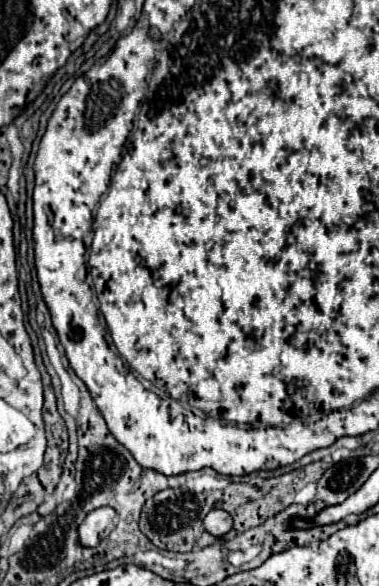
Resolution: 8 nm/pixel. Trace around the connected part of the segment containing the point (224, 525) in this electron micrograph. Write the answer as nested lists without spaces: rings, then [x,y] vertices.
[[[214,509],[204,517],[204,527],[210,535],[222,539],[232,529],[232,517],[222,509]]]

